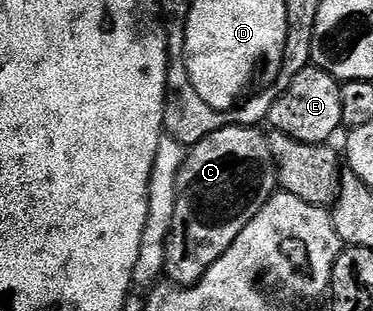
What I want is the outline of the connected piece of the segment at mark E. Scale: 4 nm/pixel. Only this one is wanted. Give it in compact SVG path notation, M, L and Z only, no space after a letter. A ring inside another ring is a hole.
M307 66L292 78L288 90L279 92L276 102L270 111L268 121L269 127L274 127L275 133L283 136L289 136L291 140L302 146L322 146L334 136L334 131L342 128L342 119L340 118L340 84L334 77L328 75L323 68Z

